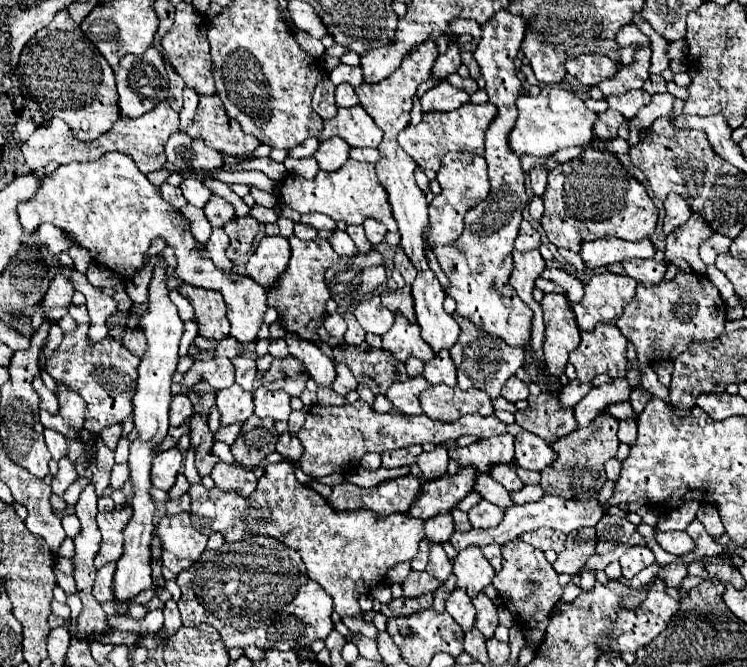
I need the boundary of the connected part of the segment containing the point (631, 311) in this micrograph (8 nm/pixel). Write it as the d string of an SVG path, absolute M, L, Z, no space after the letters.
M679 272L673 280L663 280L657 286L637 286L635 298L625 306L617 328L621 334L635 344L637 364L627 362L629 386L641 384L641 368L653 366L659 360L675 360L691 342L703 342L719 338L725 330L725 302L719 290L711 284L705 274Z

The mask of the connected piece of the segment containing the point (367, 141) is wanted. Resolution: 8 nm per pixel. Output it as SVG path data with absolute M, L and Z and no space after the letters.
M359 104L351 108L339 108L335 118L323 120L323 130L317 138L327 140L331 136L343 138L353 148L357 146L377 148L383 138L381 128L373 122L373 118Z

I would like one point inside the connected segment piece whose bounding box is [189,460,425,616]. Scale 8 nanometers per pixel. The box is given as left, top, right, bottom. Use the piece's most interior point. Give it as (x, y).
(348, 553)

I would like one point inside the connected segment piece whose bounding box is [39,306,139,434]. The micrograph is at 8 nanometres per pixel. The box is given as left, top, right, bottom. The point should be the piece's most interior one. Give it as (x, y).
(104, 374)

